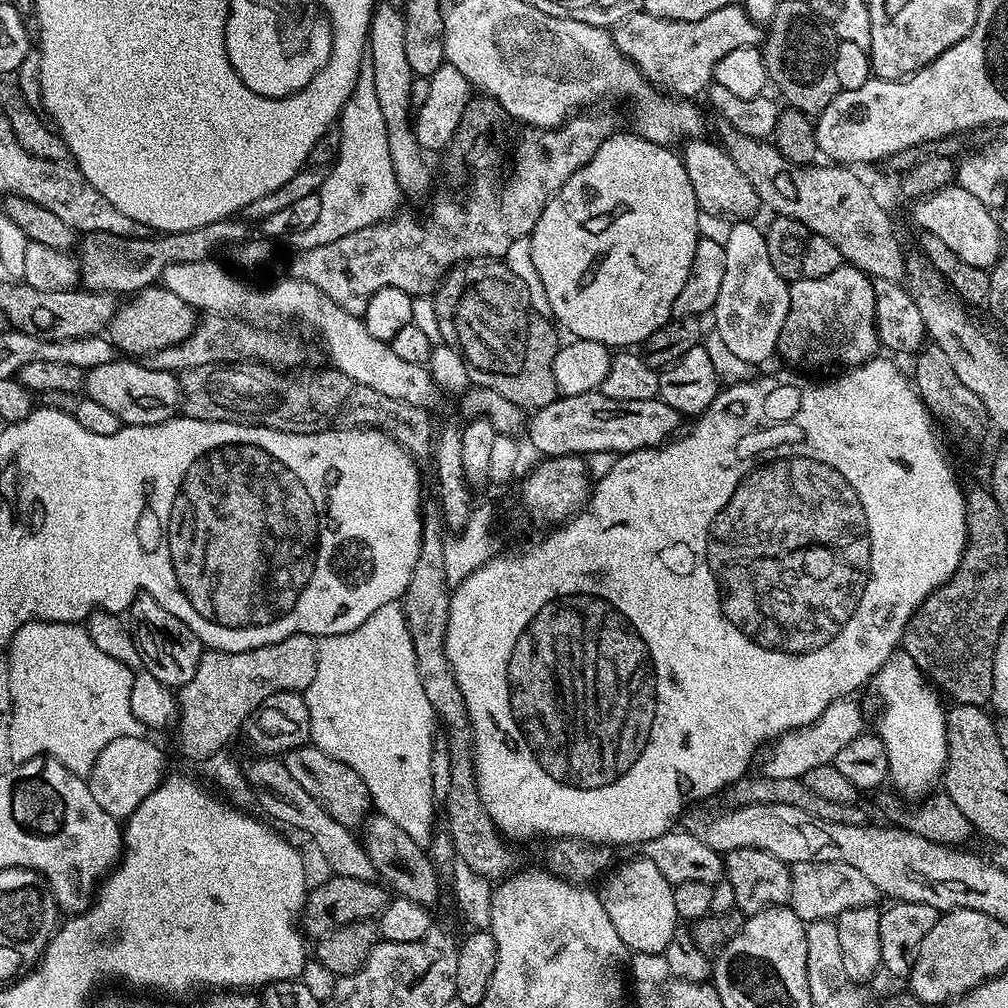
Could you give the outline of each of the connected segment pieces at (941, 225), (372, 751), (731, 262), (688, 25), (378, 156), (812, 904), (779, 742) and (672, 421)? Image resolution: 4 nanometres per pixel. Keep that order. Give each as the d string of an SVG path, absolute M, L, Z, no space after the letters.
M949 186L930 194L925 200L915 201L911 207L912 220L917 224L917 229L942 238L942 242L946 242L946 246L954 250L958 258L962 258L962 262L988 270L1000 259L1002 233L997 217L993 209L989 205L978 202L978 198L970 194L970 190Z
M393 602L386 604L381 608L374 610L370 614L370 618L366 618L366 622L362 622L362 626L358 626L354 630L346 633L340 633L337 636L325 636L319 641L318 651L316 653L316 673L314 674L314 682L310 682L308 688L303 689L302 695L306 706L310 710L310 714L314 718L325 716L326 719L332 720L328 724L328 728L332 732L324 732L320 736L318 747L324 751L327 756L332 756L336 760L341 760L346 766L350 766L350 770L354 770L362 778L362 782L366 782L369 788L369 798L371 807L377 813L386 818L390 818L390 822L394 822L394 826L402 826L402 830L406 830L406 834L410 834L410 838L414 842L418 842L422 846L428 846L432 840L432 827L436 824L436 808L434 797L432 795L432 771L430 770L430 762L432 761L432 749L434 747L434 735L432 736L432 720L434 724L434 713L430 702L426 698L426 690L422 690L422 682L420 675L416 669L416 651L412 645L412 635L408 629L407 615L399 603Z
M735 221L730 230L730 235L724 243L726 250L725 277L722 278L721 289L712 311L714 328L728 350L733 351L738 358L750 362L754 366L774 356L778 338L781 336L782 326L785 325L786 314L789 313L789 288L780 277L768 258L767 242L762 228L754 226L753 221Z
M736 2L694 22L659 20L641 10L615 25L611 33L618 50L625 53L653 85L669 93L680 88L676 94L680 98L696 98L699 92L701 95L713 83L716 63L726 58L730 50L756 46L762 40L761 25Z
M354 94L346 102L338 117L340 142L335 153L335 163L324 177L319 196L321 210L318 220L308 230L294 236L297 249L326 246L354 230L369 228L395 215L402 199L402 191L395 177L394 162L391 160L387 142L385 115L379 106L379 98L360 98Z
M802 862L791 865L792 898L790 906L805 922L832 920L848 908L870 908L881 899L880 891L854 866L826 862Z
M852 698L833 700L832 705L812 724L777 736L767 749L769 752L764 760L763 775L798 780L816 766L833 763L838 750L842 750L842 746L850 746L850 742L854 742L854 738L858 738L865 731L864 712L854 701Z
M599 390L586 394L560 396L548 406L539 408L529 418L528 436L531 444L546 458L553 456L579 455L587 456L600 451L614 451L619 456L639 449L659 447L671 439L682 423L680 413L665 404L659 398L642 399L641 401L621 402L618 399L607 398Z

